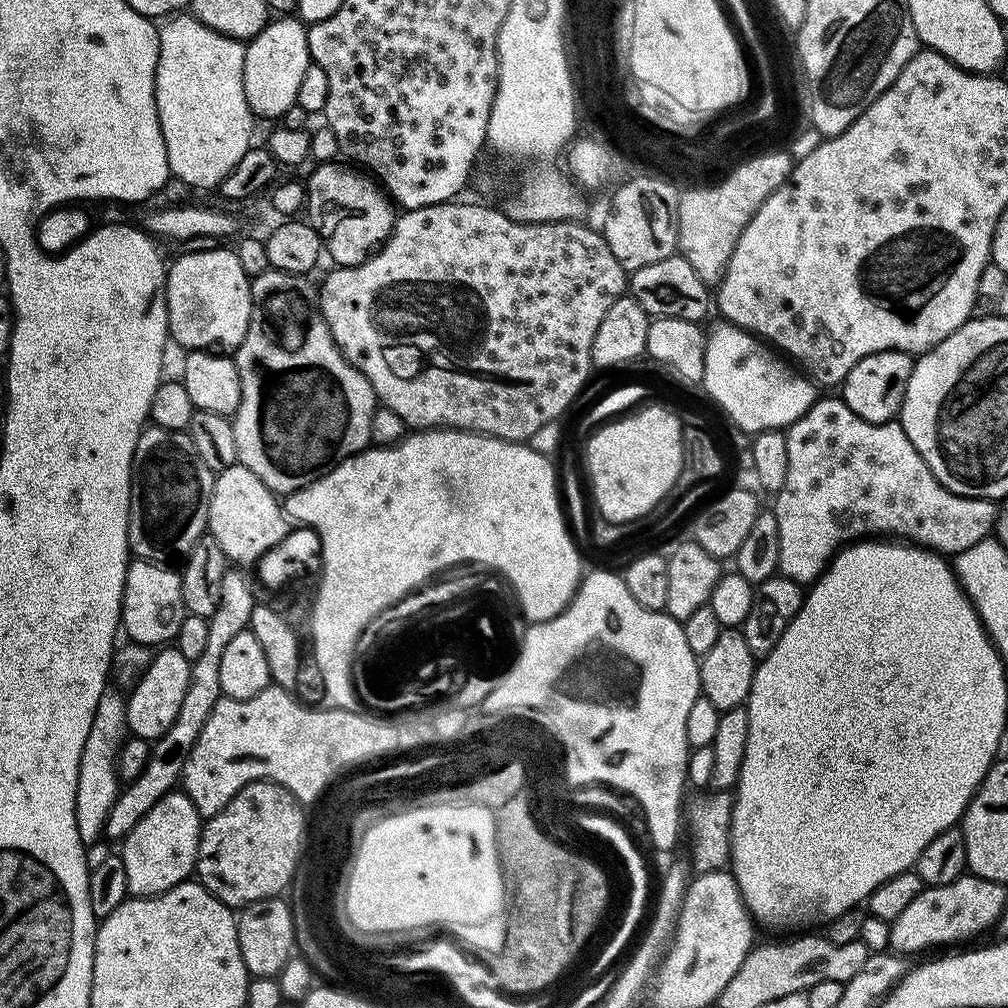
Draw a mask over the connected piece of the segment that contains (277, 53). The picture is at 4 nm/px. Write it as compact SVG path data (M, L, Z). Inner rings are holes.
M276 18L268 23L244 50L244 93L253 117L283 118L296 104L298 86L310 63L308 28L296 18Z

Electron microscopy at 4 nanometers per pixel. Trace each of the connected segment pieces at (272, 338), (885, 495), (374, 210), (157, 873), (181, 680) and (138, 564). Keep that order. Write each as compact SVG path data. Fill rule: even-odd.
M269 270L251 277L252 285L252 317L250 326L246 330L246 338L242 338L240 347L234 353L237 368L240 370L240 385L242 386L242 398L236 411L236 415L231 417L232 429L234 430L234 442L238 442L237 461L249 468L258 479L274 493L287 494L296 492L299 488L310 486L325 476L331 468L337 468L346 458L356 456L364 451L370 444L370 418L376 412L378 401L374 390L370 386L368 379L358 371L358 369L345 358L340 352L340 348L334 342L330 334L330 326L324 320L319 307L304 292L312 288L312 284L307 275L295 276L289 272L277 272Z
M820 398L802 419L795 420L791 424L786 435L788 437L786 454L790 454L790 466L786 466L786 482L782 482L782 490L774 496L776 500L774 511L778 518L778 572L779 575L790 578L801 586L815 584L816 579L827 570L828 564L841 548L865 538L903 538L907 543L918 544L922 548L931 548L933 552L955 554L962 550L970 550L974 542L982 542L988 536L993 535L996 527L997 505L990 500L975 500L972 496L959 496L946 486L942 486L930 470L930 466L926 466L922 454L914 450L914 442L906 438L906 430L898 422L871 424L858 418L858 414L854 414L854 410L850 410L850 406L846 406L843 399L824 400Z
M319 164L306 180L308 222L319 233L327 257L329 254L337 267L352 267L367 260L387 240L397 217L393 201L375 179L345 165Z
M182 790L165 794L122 841L128 891L133 897L160 896L193 875L200 845L202 817Z
M164 646L153 655L150 670L142 674L142 678L130 689L126 696L128 709L129 733L137 740L156 741L159 736L170 730L174 718L178 718L178 709L182 707L182 697L190 686L190 661L182 658L175 646Z
M133 559L126 570L126 582L120 607L122 632L131 643L149 646L164 646L175 641L178 626L186 615L182 598L181 573L172 568L163 568L155 560Z

